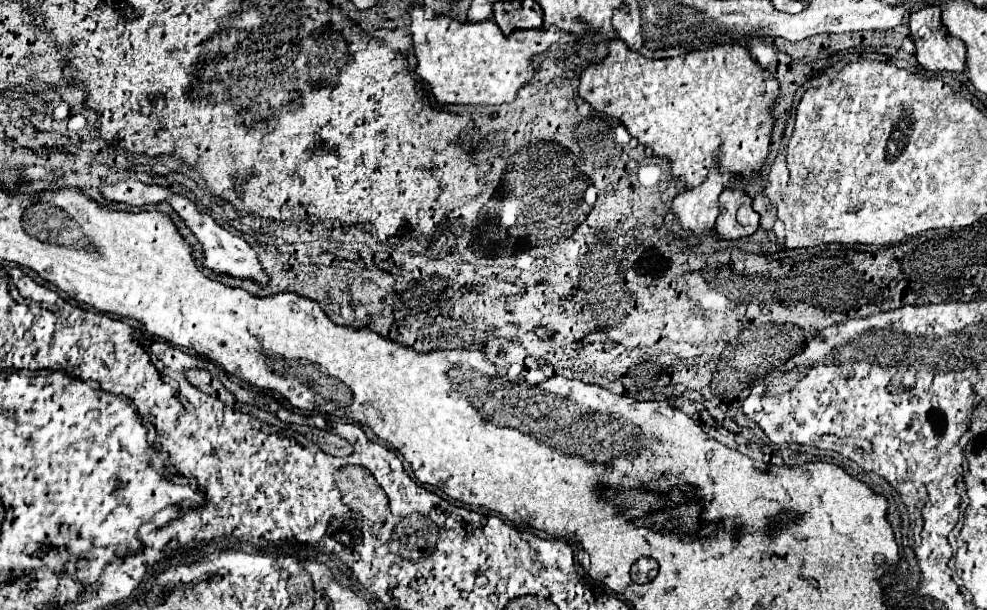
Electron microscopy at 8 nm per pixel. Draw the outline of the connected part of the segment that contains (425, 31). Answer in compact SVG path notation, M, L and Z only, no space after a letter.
M414 5L408 11L414 53L418 59L416 73L430 83L438 103L472 103L472 105L502 105L516 97L518 89L532 79L532 57L544 53L554 43L576 39L570 31L550 29L516 29L508 37L500 27L486 19L482 23L458 21L452 17L426 17L424 5Z

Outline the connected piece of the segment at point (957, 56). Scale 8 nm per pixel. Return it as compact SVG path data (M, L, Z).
M926 5L910 15L916 59L928 71L964 71L964 45L952 37L940 19L938 5Z

